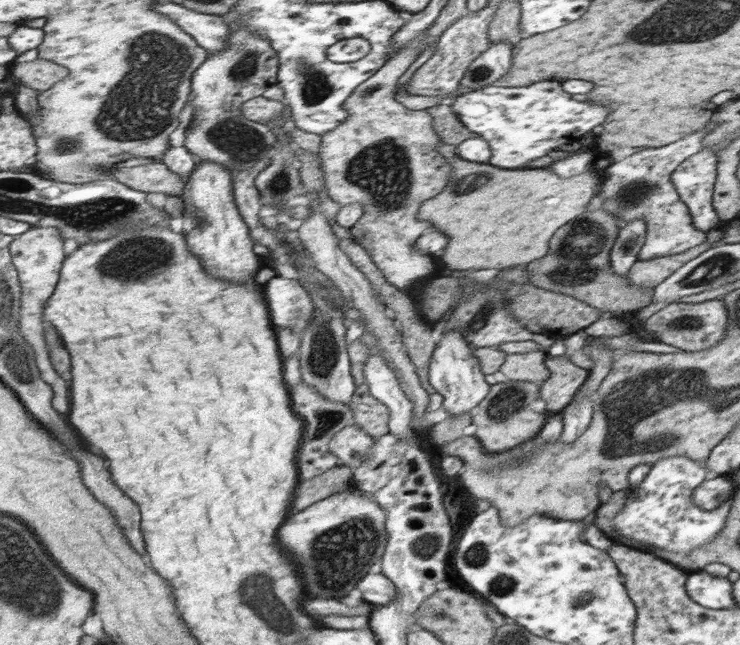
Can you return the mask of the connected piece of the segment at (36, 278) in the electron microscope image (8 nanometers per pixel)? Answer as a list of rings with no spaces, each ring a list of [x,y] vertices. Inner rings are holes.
[[[34,227],[28,233],[16,237],[16,241],[11,245],[11,250],[16,266],[20,269],[20,278],[23,278],[24,282],[23,325],[20,328],[24,331],[25,342],[36,349],[39,368],[44,370],[43,377],[55,387],[55,407],[61,413],[68,412],[69,416],[72,410],[72,402],[68,396],[70,388],[68,388],[68,382],[60,376],[60,372],[56,370],[56,366],[52,362],[51,348],[48,345],[47,330],[44,326],[46,302],[54,296],[54,292],[60,284],[60,278],[62,278],[62,268],[69,258],[64,244],[66,244],[66,239],[58,228]]]

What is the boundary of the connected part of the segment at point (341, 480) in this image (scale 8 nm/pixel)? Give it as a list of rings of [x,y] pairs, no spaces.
[[[336,465],[318,474],[311,481],[302,482],[300,493],[296,496],[296,506],[292,514],[298,514],[306,508],[310,508],[316,502],[336,494],[340,487],[344,487],[349,480],[353,479],[353,469],[346,465]]]

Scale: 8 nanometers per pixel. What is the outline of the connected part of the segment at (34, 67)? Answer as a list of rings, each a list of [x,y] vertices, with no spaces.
[[[37,58],[34,61],[12,65],[12,73],[34,91],[50,90],[60,80],[68,78],[70,72],[66,66],[60,66],[52,60]]]

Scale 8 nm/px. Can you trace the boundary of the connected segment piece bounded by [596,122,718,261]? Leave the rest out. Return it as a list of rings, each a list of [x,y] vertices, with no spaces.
[[[708,122],[708,126],[704,126],[704,130],[696,130],[695,133],[688,134],[686,138],[681,138],[678,142],[672,142],[670,146],[643,149],[638,153],[625,157],[619,162],[611,162],[610,166],[600,172],[603,176],[603,190],[601,190],[596,197],[600,198],[600,200],[604,198],[604,210],[608,210],[610,214],[620,214],[619,218],[622,227],[626,226],[626,223],[632,223],[633,221],[643,221],[646,226],[645,242],[642,248],[640,248],[637,257],[638,261],[681,254],[705,242],[707,233],[697,230],[693,226],[690,210],[688,210],[688,206],[680,200],[670,178],[672,172],[676,170],[676,167],[680,165],[680,163],[702,150],[704,146],[702,139],[705,139],[706,133],[710,133],[716,125],[718,125],[718,122]]]

